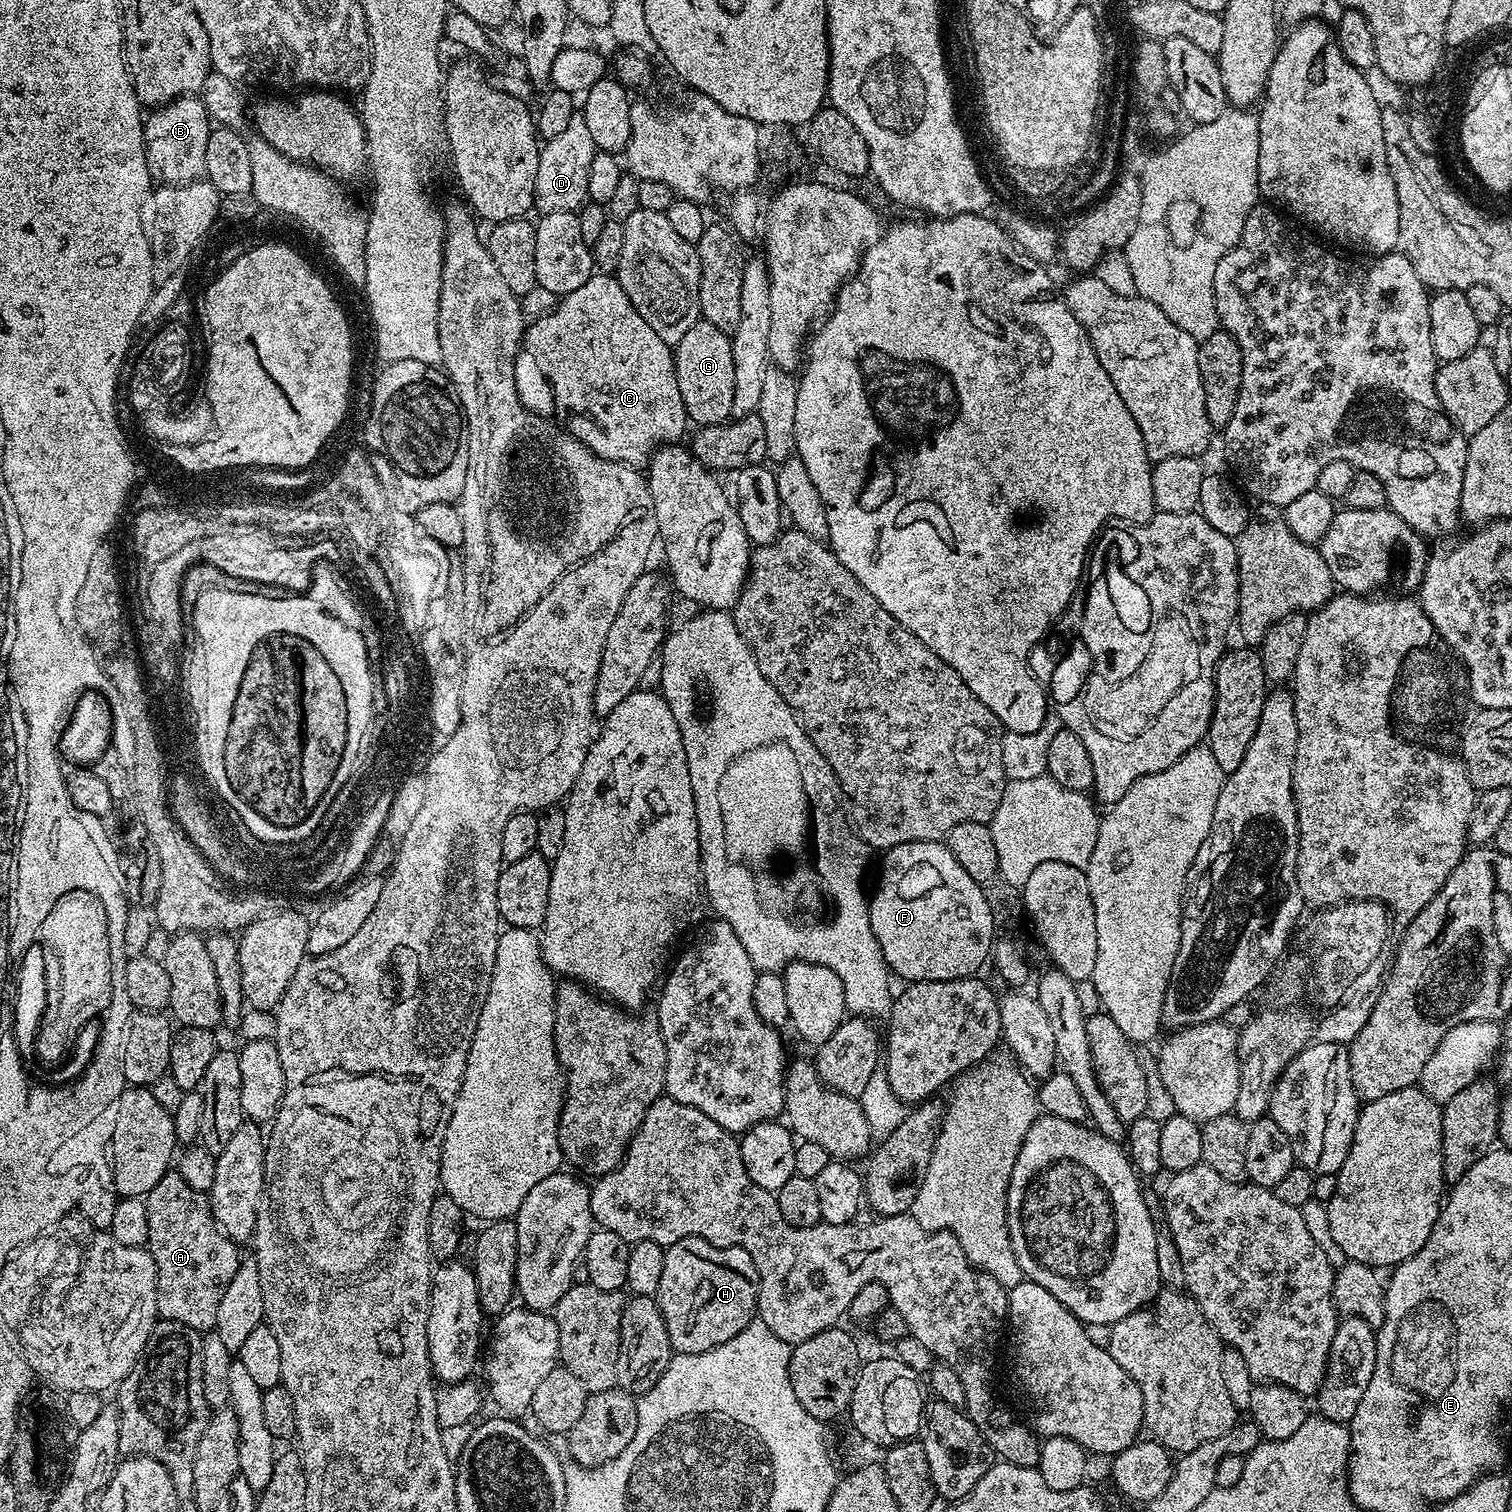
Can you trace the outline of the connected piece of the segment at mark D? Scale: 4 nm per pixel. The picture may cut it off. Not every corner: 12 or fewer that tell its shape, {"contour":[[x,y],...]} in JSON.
{"contour":[[583,114],[544,140],[534,178],[541,213],[588,200],[598,151]]}

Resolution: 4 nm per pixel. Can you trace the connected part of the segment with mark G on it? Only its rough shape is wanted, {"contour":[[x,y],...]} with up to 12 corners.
{"contour":[[701,318],[674,345],[693,425],[723,424],[735,386],[729,333]]}

